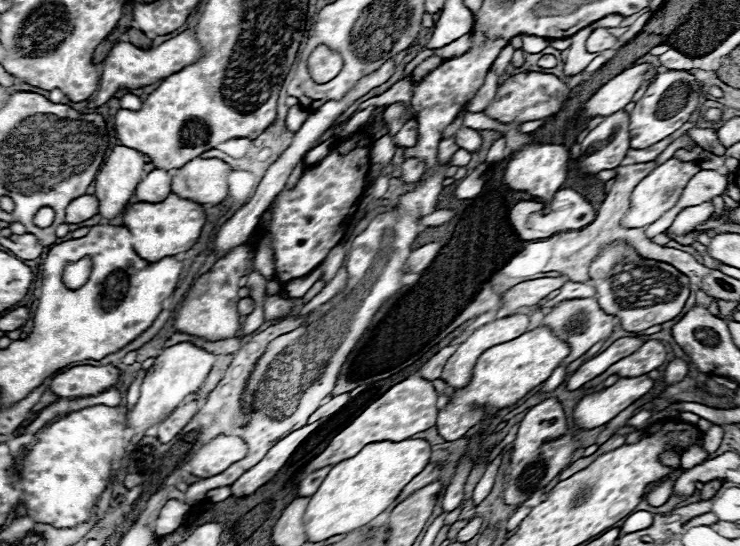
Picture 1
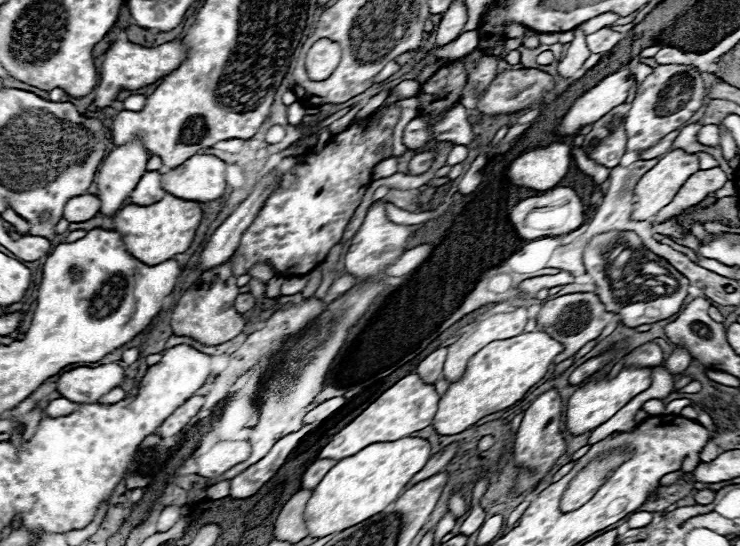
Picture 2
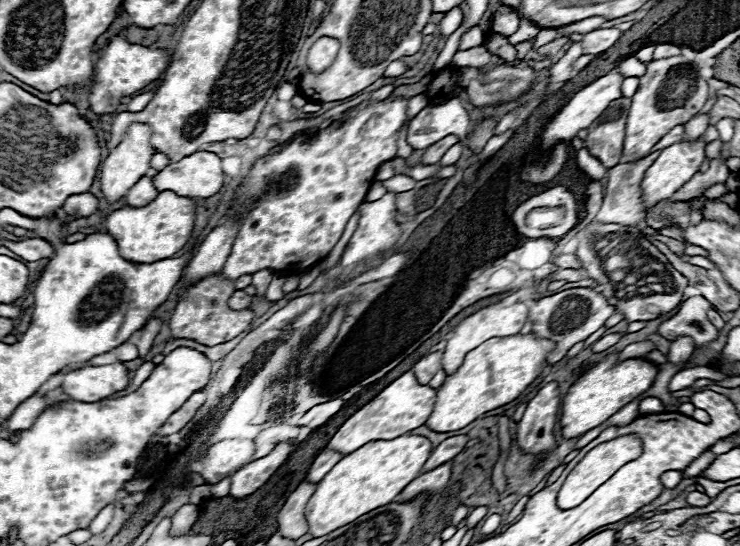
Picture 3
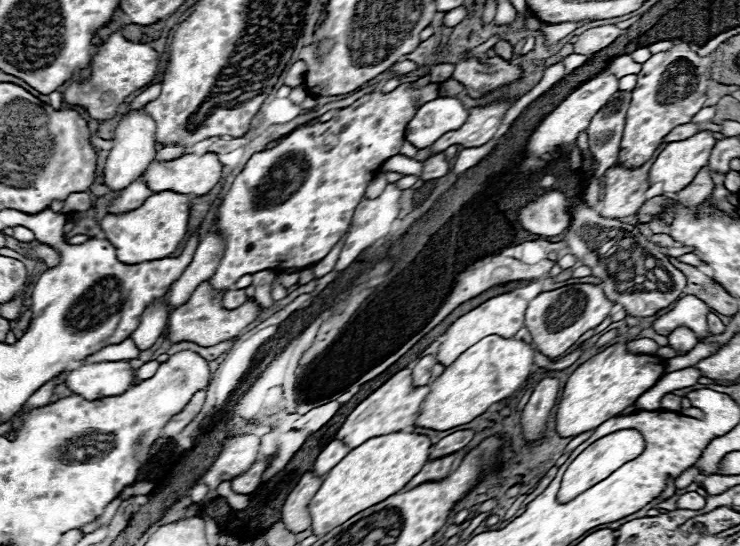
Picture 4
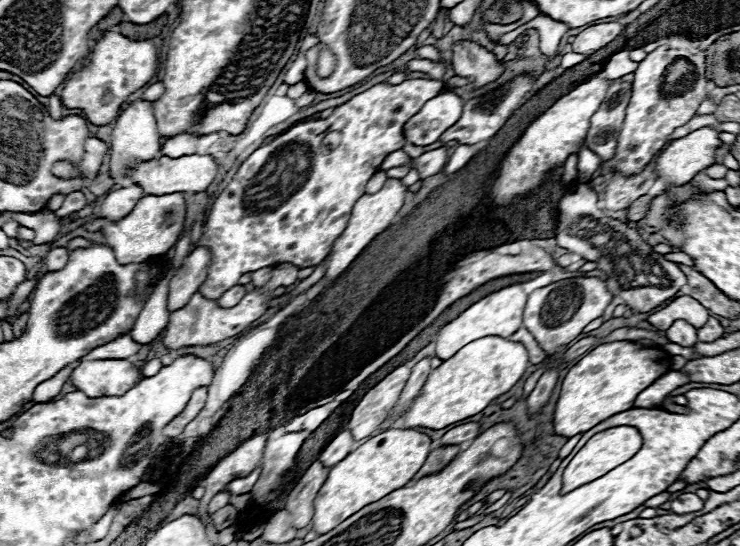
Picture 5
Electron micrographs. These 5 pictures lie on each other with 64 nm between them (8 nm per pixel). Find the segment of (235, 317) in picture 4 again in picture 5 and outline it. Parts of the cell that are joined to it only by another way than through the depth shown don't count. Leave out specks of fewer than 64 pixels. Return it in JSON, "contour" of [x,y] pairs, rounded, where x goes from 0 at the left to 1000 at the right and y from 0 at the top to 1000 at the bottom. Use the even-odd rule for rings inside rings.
{"contour":[[[341,531],[338,538],[332,538],[327,546],[327,553],[322,560],[316,560],[316,564],[297,564],[292,549],[281,549],[270,535],[265,535],[259,542],[259,549],[249,564],[230,571],[230,590],[227,590],[224,604],[222,604],[219,630],[224,637],[230,637],[230,641],[238,641],[238,637],[246,637],[246,634],[292,630],[292,626],[300,626],[305,619],[322,615],[343,586],[349,586],[357,571],[359,571],[359,557],[357,557],[357,542],[354,542],[351,531]]]}

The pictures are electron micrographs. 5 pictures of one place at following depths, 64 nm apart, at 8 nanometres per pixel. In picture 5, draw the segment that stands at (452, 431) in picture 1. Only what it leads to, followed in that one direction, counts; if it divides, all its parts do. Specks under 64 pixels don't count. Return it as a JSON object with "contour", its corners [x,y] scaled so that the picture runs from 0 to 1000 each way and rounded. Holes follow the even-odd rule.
{"contour":[[[654,615],[649,623],[641,623],[616,645],[616,652],[600,659],[600,667],[578,689],[568,725],[546,762],[546,780],[597,788],[627,773],[651,755],[673,725],[686,718],[705,692],[714,667],[714,641],[703,626],[692,626],[676,615]]]}

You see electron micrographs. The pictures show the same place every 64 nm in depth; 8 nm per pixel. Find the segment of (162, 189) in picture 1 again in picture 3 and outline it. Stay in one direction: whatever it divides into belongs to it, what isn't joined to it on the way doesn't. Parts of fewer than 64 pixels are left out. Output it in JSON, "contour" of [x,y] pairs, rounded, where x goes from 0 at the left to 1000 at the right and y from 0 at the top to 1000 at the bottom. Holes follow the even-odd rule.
{"contour":[[[192,322],[192,326],[173,348],[173,355],[168,359],[168,374],[170,374],[170,377],[178,374],[181,381],[186,381],[189,374],[203,374],[214,355],[216,355],[216,352],[211,348],[205,322]]]}

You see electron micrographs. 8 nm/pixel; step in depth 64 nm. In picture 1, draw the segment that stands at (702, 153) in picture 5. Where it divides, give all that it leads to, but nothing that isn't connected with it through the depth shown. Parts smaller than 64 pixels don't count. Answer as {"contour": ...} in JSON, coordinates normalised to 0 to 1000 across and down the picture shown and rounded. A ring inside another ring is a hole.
{"contour":[[[905,289],[900,300],[889,304],[886,311],[881,311],[881,319],[876,319],[854,352],[851,363],[851,385],[841,403],[843,418],[873,418],[878,410],[884,410],[895,392],[900,392],[905,381],[914,377],[914,370],[922,359],[922,348],[927,344],[930,330],[946,315],[946,304],[941,297],[919,297],[914,289]]]}

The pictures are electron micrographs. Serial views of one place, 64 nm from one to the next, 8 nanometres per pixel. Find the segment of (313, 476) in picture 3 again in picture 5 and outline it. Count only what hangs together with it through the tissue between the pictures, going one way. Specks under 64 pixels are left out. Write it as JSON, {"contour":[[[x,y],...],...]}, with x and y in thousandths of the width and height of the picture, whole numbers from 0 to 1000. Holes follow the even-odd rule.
{"contour":[[[459,791],[435,828],[432,828],[432,846],[435,846],[435,853],[441,853],[441,857],[449,857],[451,850],[457,850],[465,835],[470,835],[470,828],[476,828],[476,813],[478,813],[478,806],[476,806],[476,799],[473,799],[473,791]]]}

